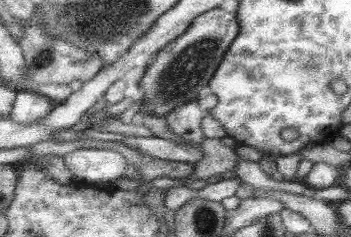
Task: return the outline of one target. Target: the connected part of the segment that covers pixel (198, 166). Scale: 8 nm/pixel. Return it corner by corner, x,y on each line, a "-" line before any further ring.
204,137
199,144
202,151
201,160
194,163
193,172
185,177
186,182
195,180
207,180
212,175
219,175
233,170
239,160
238,155
219,139

